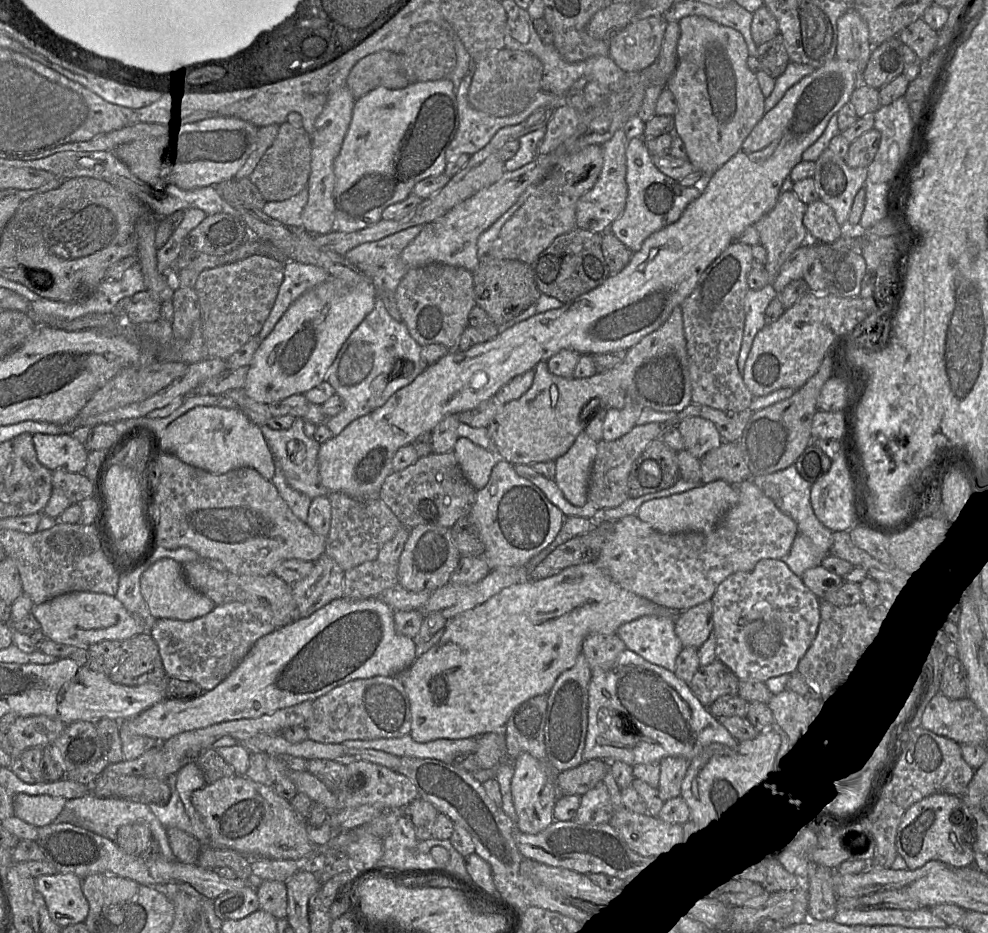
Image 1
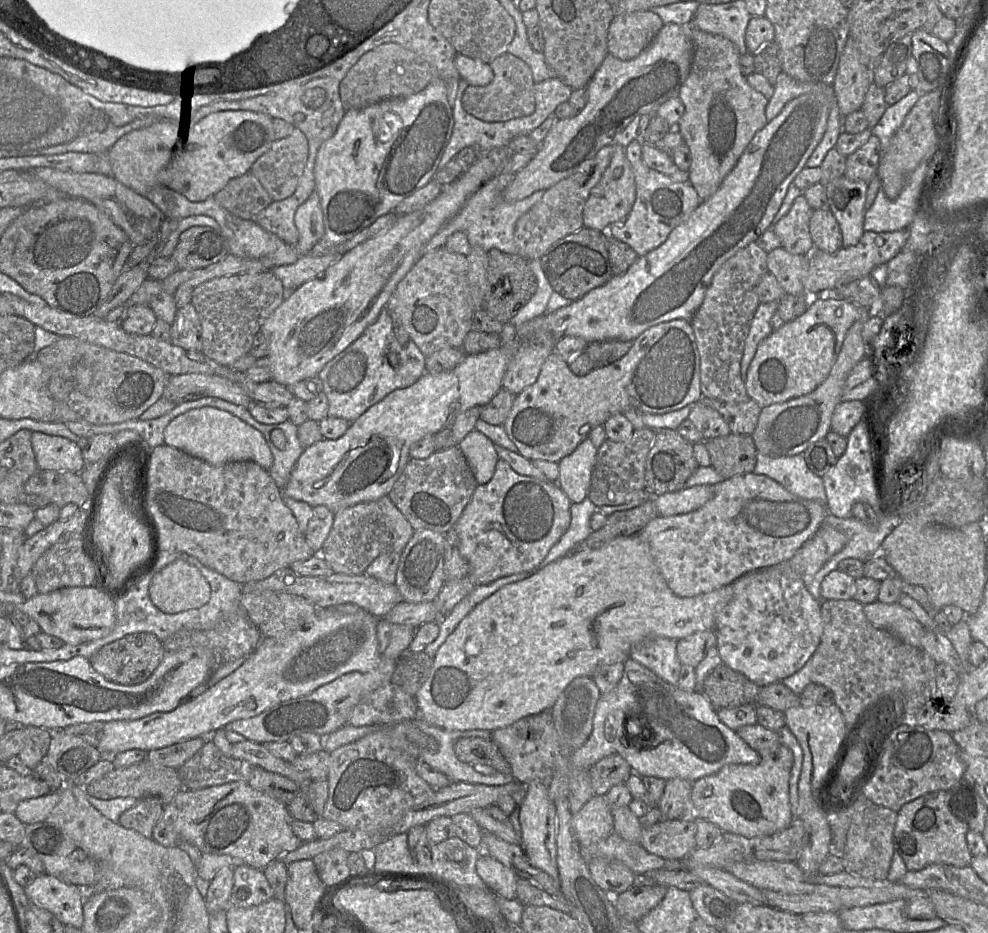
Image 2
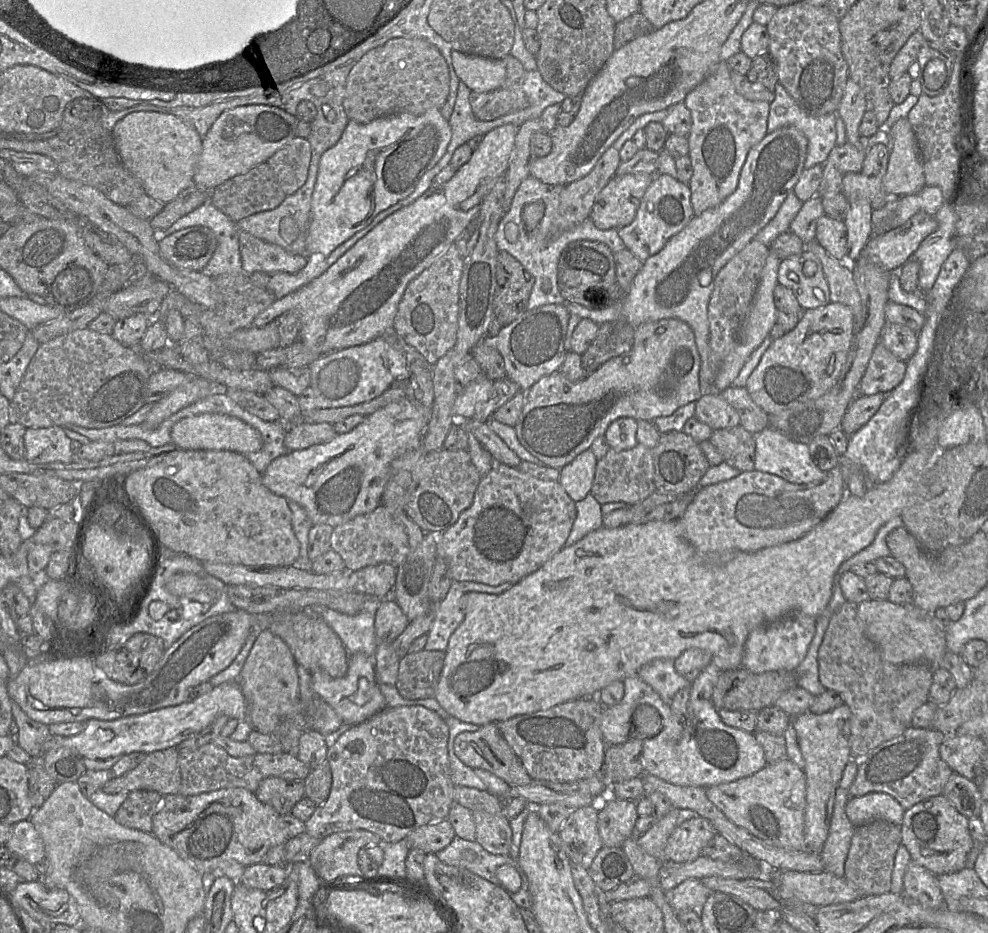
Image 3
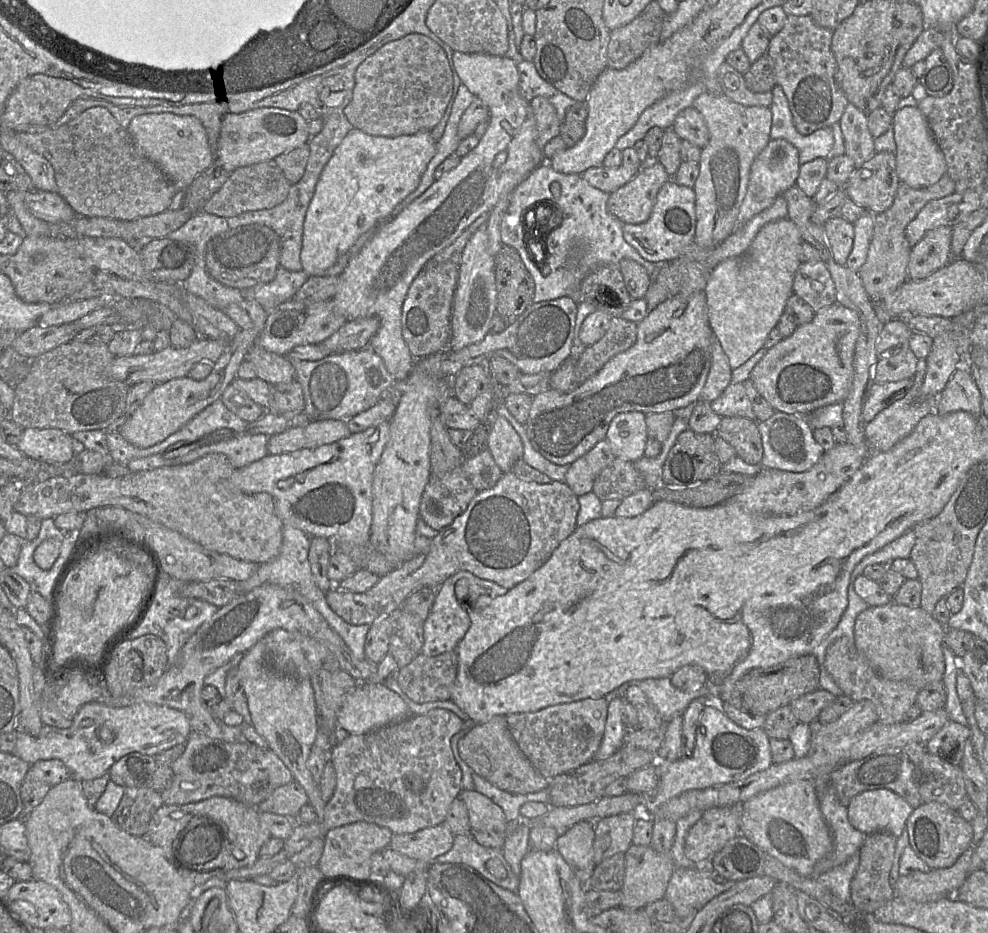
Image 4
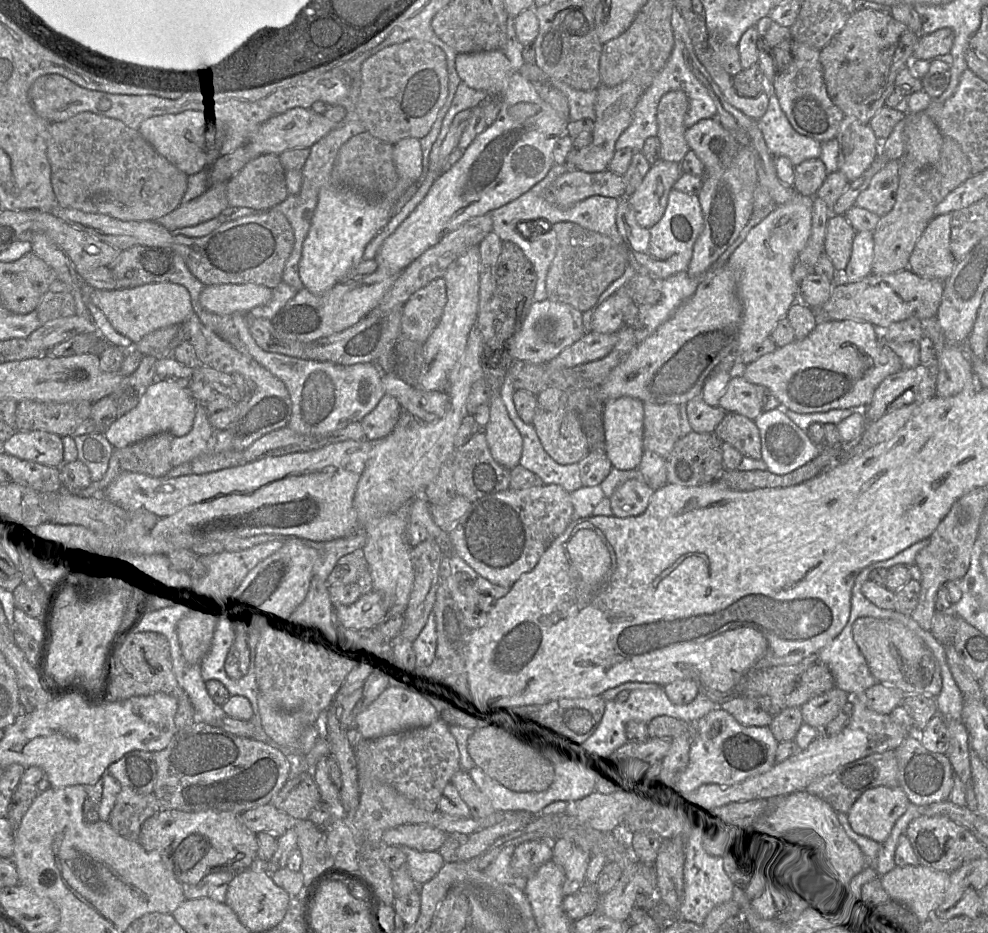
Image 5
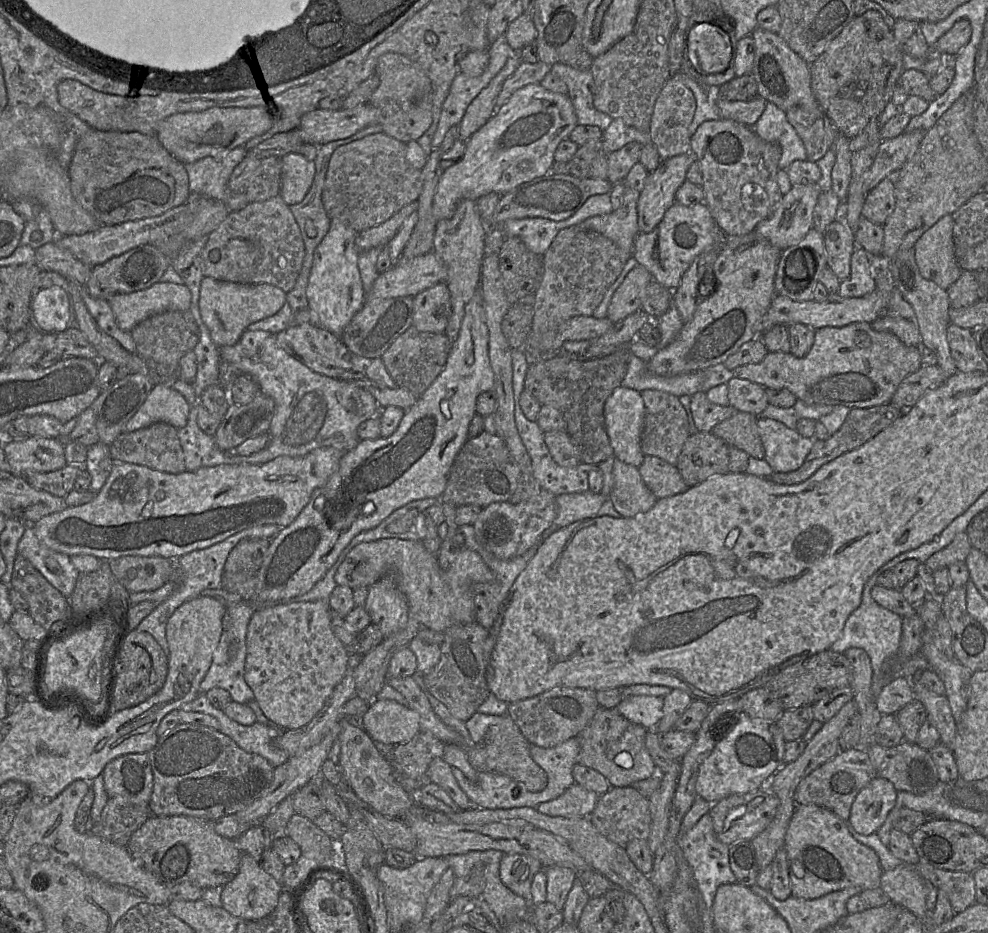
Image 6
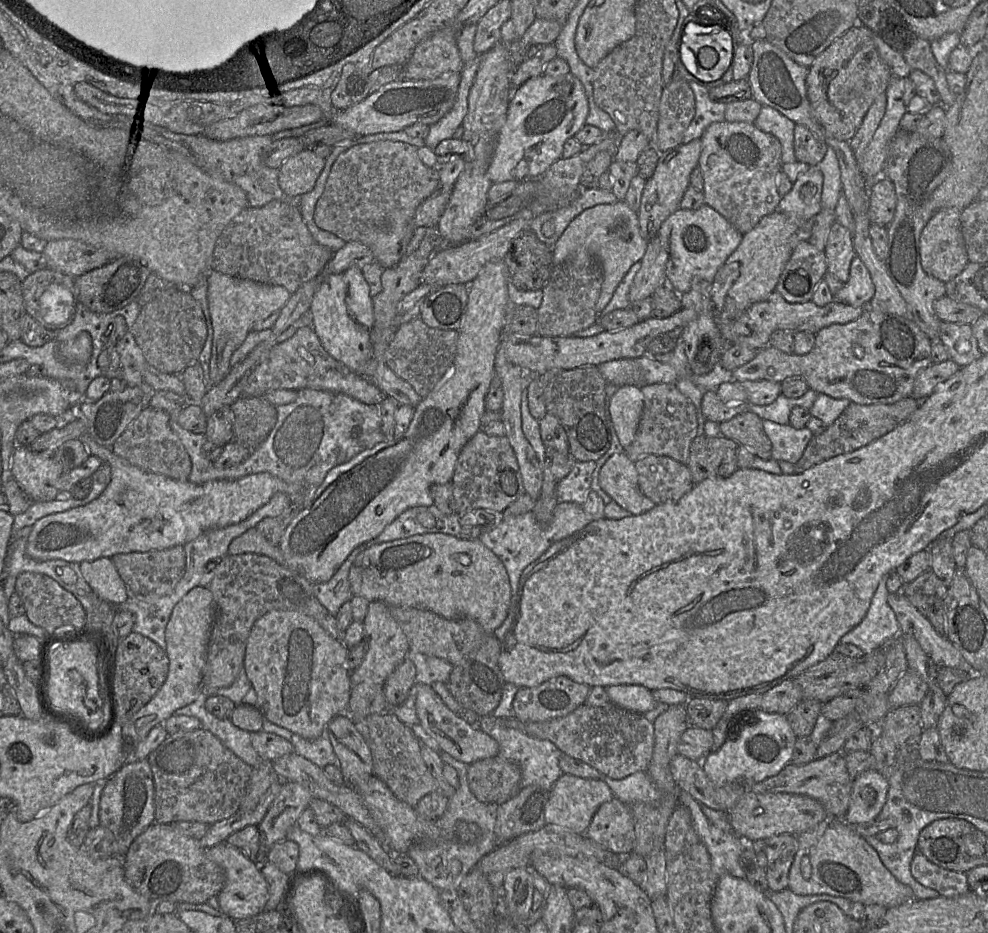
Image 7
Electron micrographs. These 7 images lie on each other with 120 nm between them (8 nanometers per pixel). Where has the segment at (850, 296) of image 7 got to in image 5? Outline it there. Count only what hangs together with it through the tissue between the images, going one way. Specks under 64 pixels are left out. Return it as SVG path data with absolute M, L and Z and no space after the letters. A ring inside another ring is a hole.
M871 231L856 232L852 254L846 269L841 274L841 280L853 283L872 274L874 256L874 237Z

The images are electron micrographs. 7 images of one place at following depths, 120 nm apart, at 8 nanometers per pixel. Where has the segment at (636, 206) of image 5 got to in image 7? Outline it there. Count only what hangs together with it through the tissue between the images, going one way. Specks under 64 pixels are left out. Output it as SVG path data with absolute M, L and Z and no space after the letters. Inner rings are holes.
M701 139L661 152L653 175L646 180L638 210L640 233L646 240L657 236L662 223L680 208L683 195L690 185L690 174L698 166L702 149Z

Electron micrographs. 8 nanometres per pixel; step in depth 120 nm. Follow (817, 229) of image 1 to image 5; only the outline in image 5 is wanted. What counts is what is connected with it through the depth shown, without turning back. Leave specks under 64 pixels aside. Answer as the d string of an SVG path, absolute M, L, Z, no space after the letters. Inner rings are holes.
M831 214L827 224L824 253L838 273L842 273L851 258L856 230L845 215Z

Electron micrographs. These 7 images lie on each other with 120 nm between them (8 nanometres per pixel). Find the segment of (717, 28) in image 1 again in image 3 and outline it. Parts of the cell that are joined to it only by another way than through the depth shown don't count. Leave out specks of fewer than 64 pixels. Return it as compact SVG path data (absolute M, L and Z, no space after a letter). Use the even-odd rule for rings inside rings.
M720 60L713 71L683 100L691 114L687 140L693 174L688 186L694 215L716 207L736 190L749 150L768 133L770 103L742 97L736 92L730 73L727 61Z

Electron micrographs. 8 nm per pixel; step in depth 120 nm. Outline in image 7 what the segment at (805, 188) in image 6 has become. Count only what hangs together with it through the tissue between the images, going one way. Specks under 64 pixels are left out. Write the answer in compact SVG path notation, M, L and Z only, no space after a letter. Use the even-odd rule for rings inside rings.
M812 167L794 182L792 189L781 198L777 210L806 221L813 219L822 209L822 187L823 175Z

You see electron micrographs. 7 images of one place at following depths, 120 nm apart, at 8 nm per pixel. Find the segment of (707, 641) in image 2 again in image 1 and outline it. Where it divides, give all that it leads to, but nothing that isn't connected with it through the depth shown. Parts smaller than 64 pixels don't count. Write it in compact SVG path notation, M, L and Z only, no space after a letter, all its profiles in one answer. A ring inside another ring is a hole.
M712 600L677 613L675 632L683 647L699 649L714 627Z

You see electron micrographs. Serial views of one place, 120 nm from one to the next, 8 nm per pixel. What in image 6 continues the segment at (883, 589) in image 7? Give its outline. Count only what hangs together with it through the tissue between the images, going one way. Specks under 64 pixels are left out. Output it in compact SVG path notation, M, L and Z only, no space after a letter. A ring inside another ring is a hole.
M876 570L864 585L859 607L848 617L840 637L831 645L829 650L844 654L850 648L861 648L870 658L873 674L890 672L893 677L904 676L911 678L918 675L922 670L929 669L929 663L919 651L909 659L898 659L898 662L902 664L901 666L890 665L898 654L903 617L880 606L872 598L871 591L877 585L878 578Z

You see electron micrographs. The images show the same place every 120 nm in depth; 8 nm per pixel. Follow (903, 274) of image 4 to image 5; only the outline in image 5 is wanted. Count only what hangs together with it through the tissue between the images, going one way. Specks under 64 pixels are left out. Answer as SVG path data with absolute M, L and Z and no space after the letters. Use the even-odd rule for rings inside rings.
M943 136L939 160L922 166L908 160L905 155L900 159L899 186L897 200L893 209L880 217L873 232L874 256L872 274L891 274L909 267L909 259L917 241L934 217L935 207L943 199L971 176L971 165L960 145L952 138Z

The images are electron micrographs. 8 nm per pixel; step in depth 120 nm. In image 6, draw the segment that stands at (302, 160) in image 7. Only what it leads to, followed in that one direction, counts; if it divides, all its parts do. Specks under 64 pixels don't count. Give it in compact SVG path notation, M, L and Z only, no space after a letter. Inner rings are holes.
M298 153L281 157L282 177L279 196L287 205L301 202L311 187L315 163Z

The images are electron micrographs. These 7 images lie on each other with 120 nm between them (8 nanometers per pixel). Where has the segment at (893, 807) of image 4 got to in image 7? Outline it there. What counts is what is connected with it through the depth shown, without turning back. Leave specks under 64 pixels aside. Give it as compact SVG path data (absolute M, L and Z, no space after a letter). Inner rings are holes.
M877 770L861 773L853 783L850 804L844 818L850 826L877 818L888 797L888 778Z

